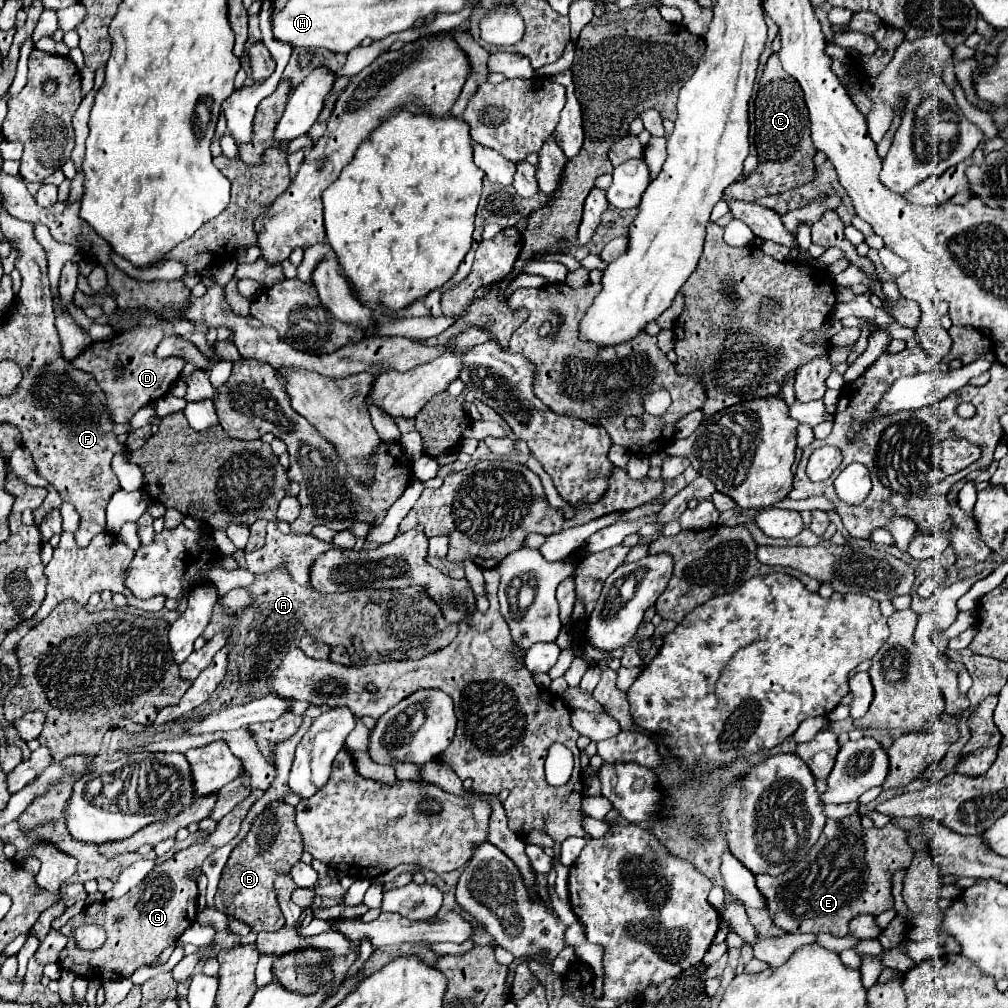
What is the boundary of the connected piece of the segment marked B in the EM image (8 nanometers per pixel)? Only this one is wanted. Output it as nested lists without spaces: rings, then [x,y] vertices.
[[[283,798],[273,800],[261,814],[255,816],[245,840],[233,848],[215,894],[215,908],[245,922],[253,928],[253,932],[279,930],[285,924],[285,918],[277,902],[275,878],[279,874],[289,874],[299,862],[301,852],[303,848],[299,830],[295,826],[295,808]]]

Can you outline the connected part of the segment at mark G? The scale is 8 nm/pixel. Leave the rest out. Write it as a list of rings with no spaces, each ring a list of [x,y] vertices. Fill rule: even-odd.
[[[253,790],[245,802],[237,804],[215,828],[211,838],[205,844],[199,846],[189,846],[185,850],[175,852],[169,860],[157,864],[141,884],[131,888],[125,896],[119,900],[101,900],[97,904],[89,904],[81,910],[81,914],[73,916],[63,928],[63,934],[73,934],[77,928],[87,926],[87,924],[97,924],[103,926],[107,932],[107,940],[101,948],[97,950],[83,950],[75,944],[75,938],[69,936],[69,942],[65,950],[61,952],[59,966],[63,970],[71,970],[77,976],[87,976],[89,980],[117,980],[117,978],[127,978],[133,970],[151,964],[157,960],[157,956],[163,952],[163,948],[173,946],[181,934],[195,922],[197,916],[197,882],[189,878],[189,872],[195,868],[201,868],[203,860],[217,850],[219,846],[227,844],[229,840],[235,838],[239,832],[239,824],[245,818],[247,810],[255,800],[261,798],[261,790]],[[117,918],[123,918],[117,922]]]

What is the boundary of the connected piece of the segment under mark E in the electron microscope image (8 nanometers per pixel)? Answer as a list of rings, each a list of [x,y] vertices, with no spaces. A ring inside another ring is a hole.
[[[855,814],[855,816],[845,816],[841,820],[827,820],[821,838],[809,850],[809,854],[801,862],[797,862],[795,868],[787,870],[777,878],[759,874],[757,888],[767,898],[767,908],[775,926],[783,928],[785,932],[791,934],[833,932],[833,936],[847,936],[847,924],[851,918],[859,914],[879,916],[881,912],[893,908],[891,874],[897,868],[909,868],[911,862],[913,862],[913,850],[907,844],[907,834],[901,828],[887,824],[883,828],[865,830],[861,826],[859,814]]]

